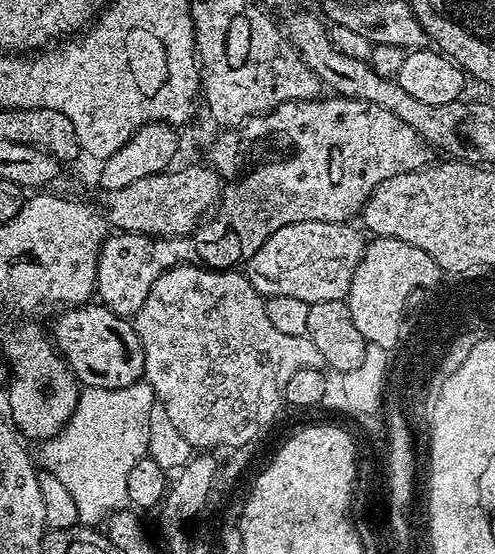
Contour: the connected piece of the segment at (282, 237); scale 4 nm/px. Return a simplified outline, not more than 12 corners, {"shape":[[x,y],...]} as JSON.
{"shape":[[282,225],[248,256],[265,297],[347,300],[365,232]]}

